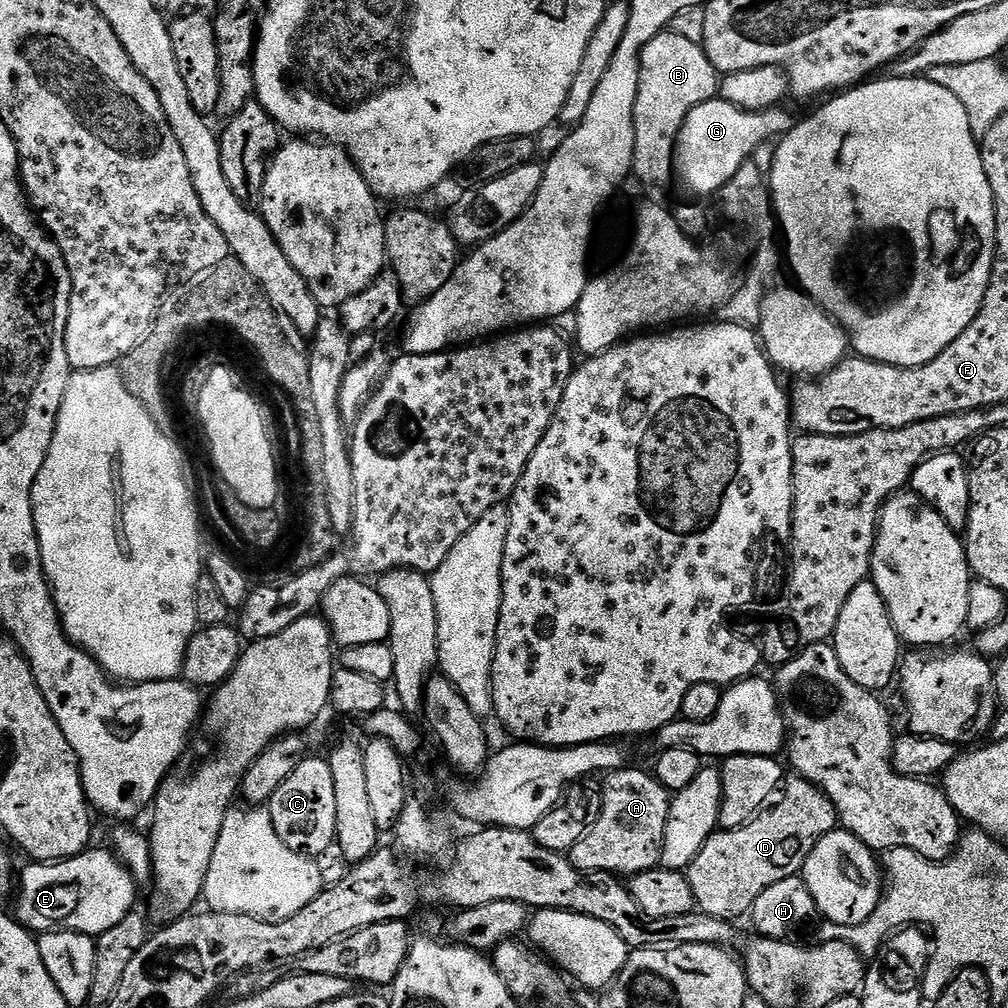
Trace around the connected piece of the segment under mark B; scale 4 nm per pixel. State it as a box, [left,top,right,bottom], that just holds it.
[635,30,721,188]

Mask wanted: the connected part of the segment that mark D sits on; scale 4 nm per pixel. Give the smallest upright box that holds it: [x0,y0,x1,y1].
[686,775,837,922]

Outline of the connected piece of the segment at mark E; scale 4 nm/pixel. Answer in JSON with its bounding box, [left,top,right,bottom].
[14,847,137,936]

